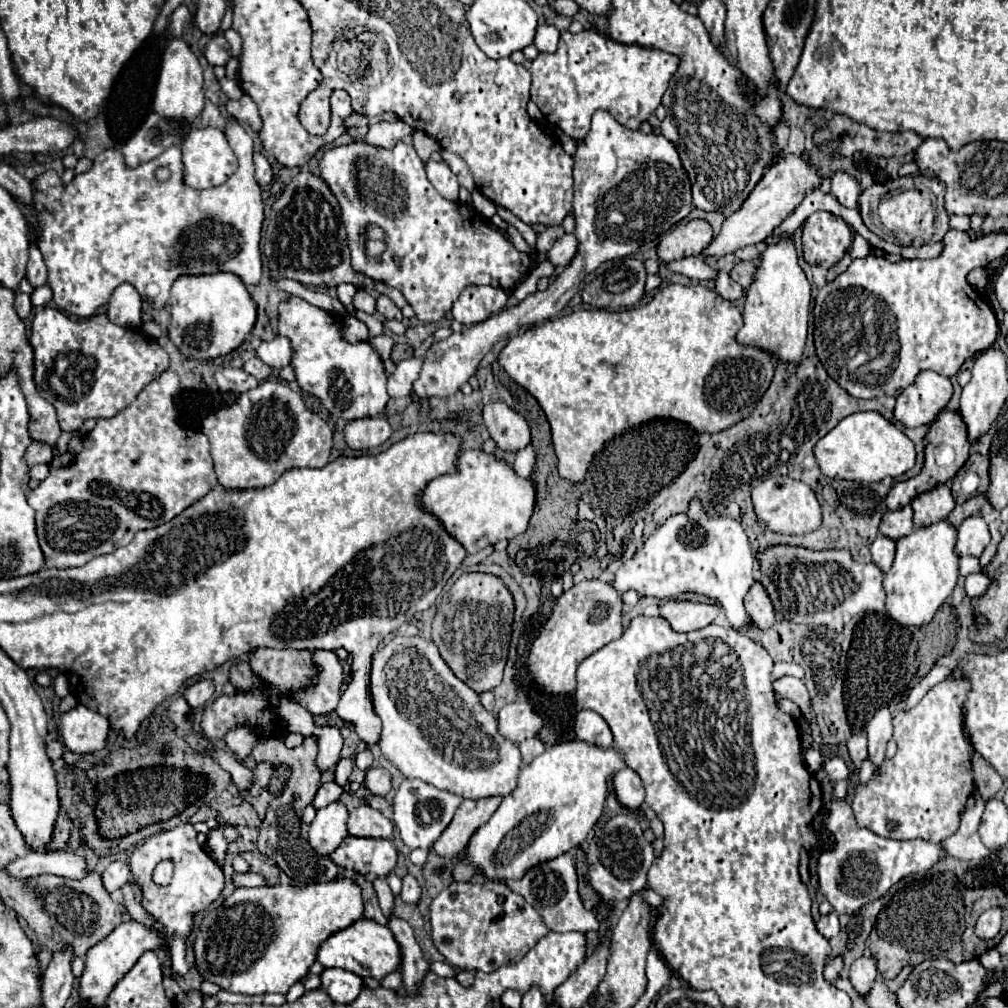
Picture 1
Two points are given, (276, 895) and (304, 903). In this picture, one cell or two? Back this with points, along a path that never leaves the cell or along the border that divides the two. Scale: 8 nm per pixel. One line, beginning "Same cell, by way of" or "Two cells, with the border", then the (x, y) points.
Same cell, by way of (291, 891)

